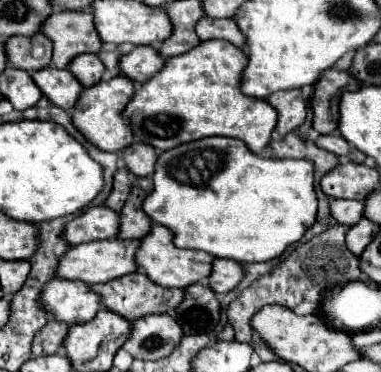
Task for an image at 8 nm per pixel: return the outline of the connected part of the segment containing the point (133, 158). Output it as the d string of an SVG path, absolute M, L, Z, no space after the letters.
M132 143L128 145L120 159L124 161L126 169L136 175L136 177L148 177L154 173L154 163L156 163L156 151L146 145L146 143Z

